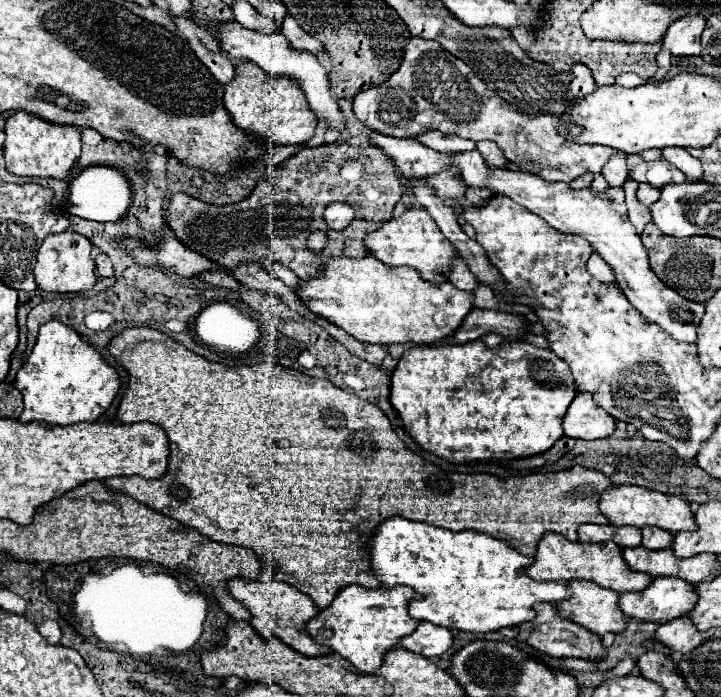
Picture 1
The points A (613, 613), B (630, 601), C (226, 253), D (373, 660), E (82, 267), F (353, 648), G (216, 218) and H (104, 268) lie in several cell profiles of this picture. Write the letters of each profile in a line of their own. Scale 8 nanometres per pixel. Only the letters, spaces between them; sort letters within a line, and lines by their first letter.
A
B
C G
D F
E
H

